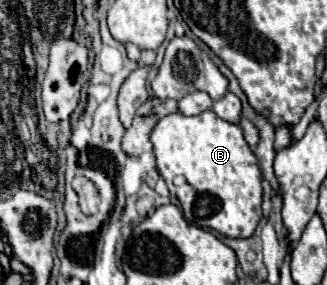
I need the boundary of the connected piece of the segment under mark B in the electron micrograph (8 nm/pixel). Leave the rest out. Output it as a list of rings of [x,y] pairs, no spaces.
[[[213,110],[199,116],[175,112],[159,120],[151,132],[151,142],[157,170],[171,195],[177,192],[183,214],[193,226],[217,230],[227,238],[249,238],[255,232],[263,204],[261,170],[239,124],[221,120]]]

